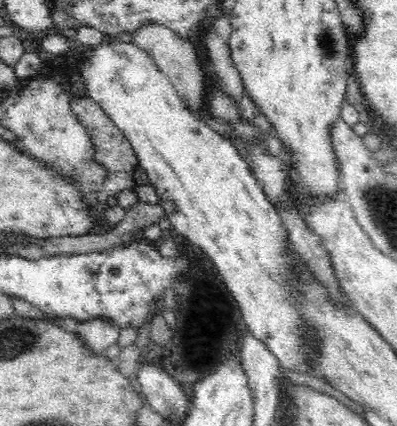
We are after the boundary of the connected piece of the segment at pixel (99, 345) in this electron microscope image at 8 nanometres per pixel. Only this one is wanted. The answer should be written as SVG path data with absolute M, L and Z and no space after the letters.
M106 317L88 319L88 322L76 328L76 332L82 332L78 334L78 337L82 338L82 343L96 354L104 353L108 346L118 342L120 331L120 327Z

